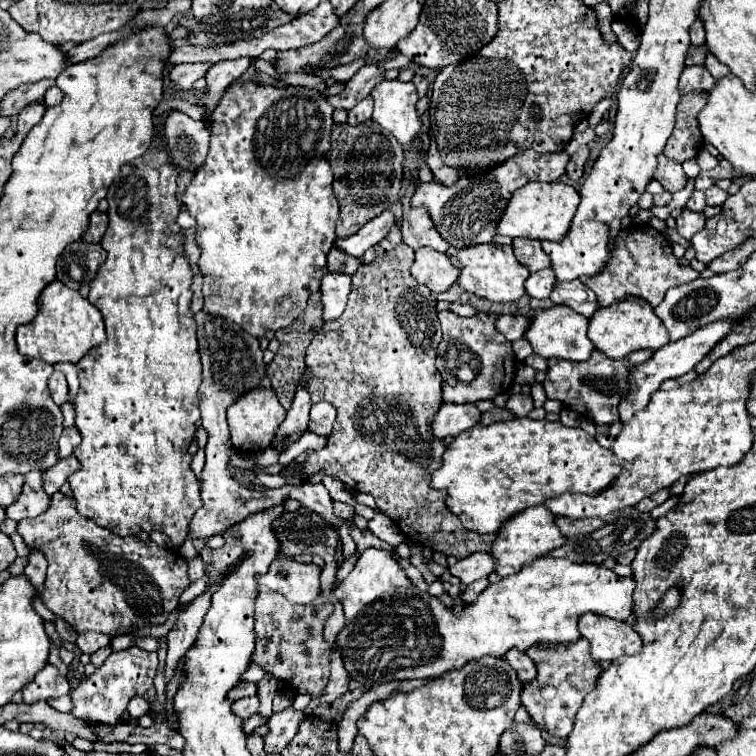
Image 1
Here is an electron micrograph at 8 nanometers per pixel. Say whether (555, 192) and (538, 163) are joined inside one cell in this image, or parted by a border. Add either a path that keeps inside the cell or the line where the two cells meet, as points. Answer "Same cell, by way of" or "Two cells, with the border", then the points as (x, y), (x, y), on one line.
Two cells, with the border (496, 233), (497, 222), (500, 222), (500, 219), (503, 217), (513, 192), (520, 190), (527, 182), (551, 183), (563, 180)

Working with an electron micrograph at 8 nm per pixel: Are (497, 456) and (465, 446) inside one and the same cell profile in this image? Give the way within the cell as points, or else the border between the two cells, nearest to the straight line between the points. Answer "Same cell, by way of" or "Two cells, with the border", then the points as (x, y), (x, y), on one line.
Same cell, by way of (480, 454)

